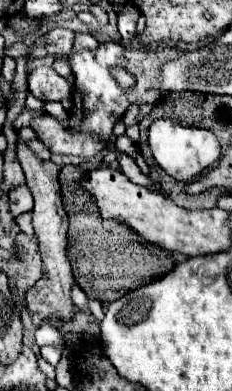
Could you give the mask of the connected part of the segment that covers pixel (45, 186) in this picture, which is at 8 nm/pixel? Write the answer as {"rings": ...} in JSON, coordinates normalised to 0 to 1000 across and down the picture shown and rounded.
{"rings":[[[78,363],[69,373],[78,384],[78,409],[86,425],[103,435],[112,450],[112,476],[129,481],[138,501],[147,501],[147,588],[155,588],[155,614],[172,624],[172,650],[181,650],[181,670],[190,670],[190,706],[181,716],[155,721],[155,731],[112,752],[112,788],[138,798],[164,798],[190,818],[241,808],[267,818],[310,818],[319,808],[319,777],[302,762],[302,737],[319,726],[310,711],[310,685],[302,670],[284,660],[284,588],[293,588],[293,552],[267,532],[267,512],[259,512],[259,471],[250,471],[250,435],[241,425],[207,409],[207,414],[172,414],[155,409],[155,399],[112,379],[103,363]]]}

